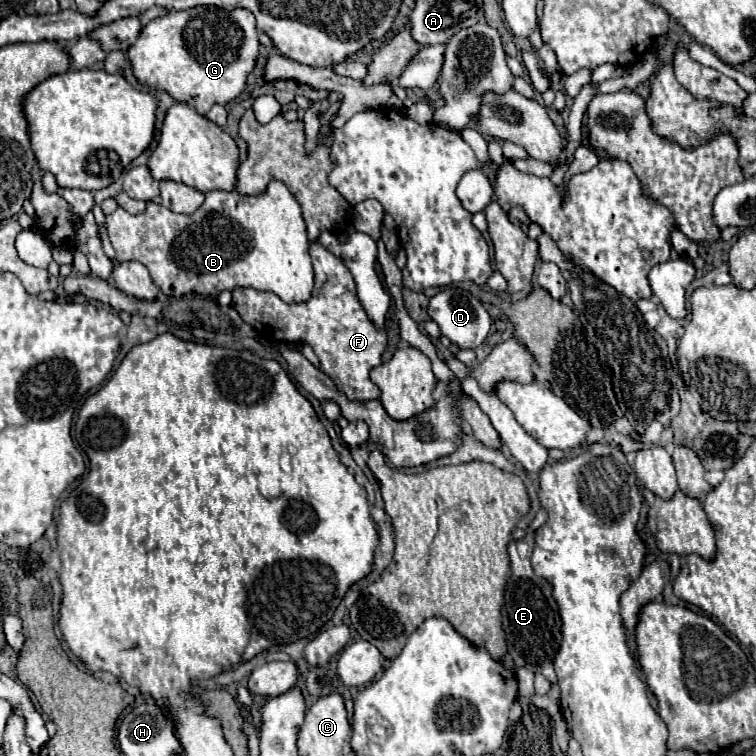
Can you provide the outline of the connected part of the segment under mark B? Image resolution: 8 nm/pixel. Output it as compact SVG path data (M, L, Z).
M270 181L264 193L252 197L236 191L210 191L206 193L206 201L190 215L172 213L168 207L152 201L138 215L130 215L118 207L112 215L108 215L106 227L116 251L116 259L136 259L146 265L154 283L164 295L170 297L182 297L188 293L218 297L218 293L224 289L232 291L236 287L252 287L258 291L272 291L286 303L302 303L310 299L314 289L314 273L302 209L282 181Z

